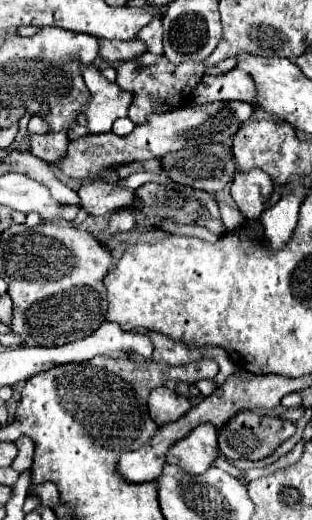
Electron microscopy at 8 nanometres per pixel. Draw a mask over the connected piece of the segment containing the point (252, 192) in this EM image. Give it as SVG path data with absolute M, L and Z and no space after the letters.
M251 169L247 173L237 171L231 185L231 195L239 211L247 219L259 219L265 211L265 201L273 193L273 181L261 169Z

